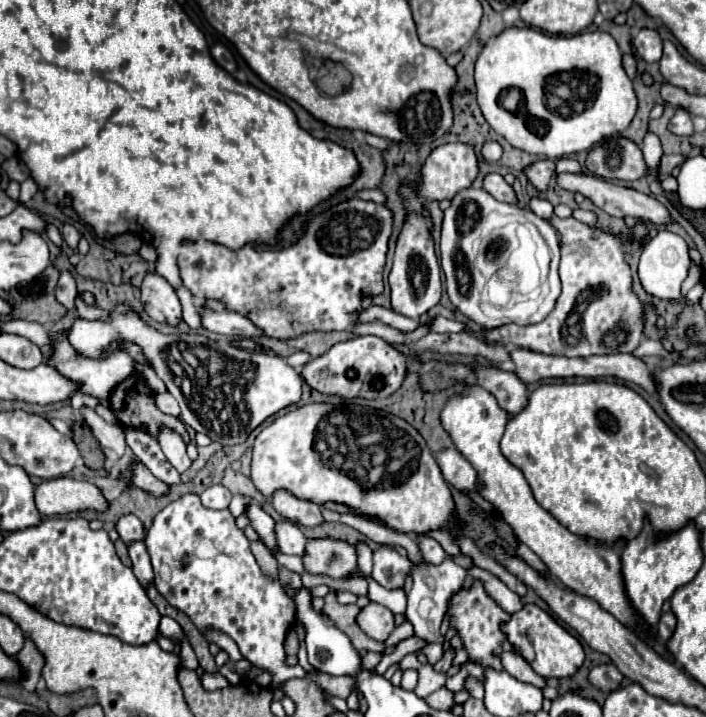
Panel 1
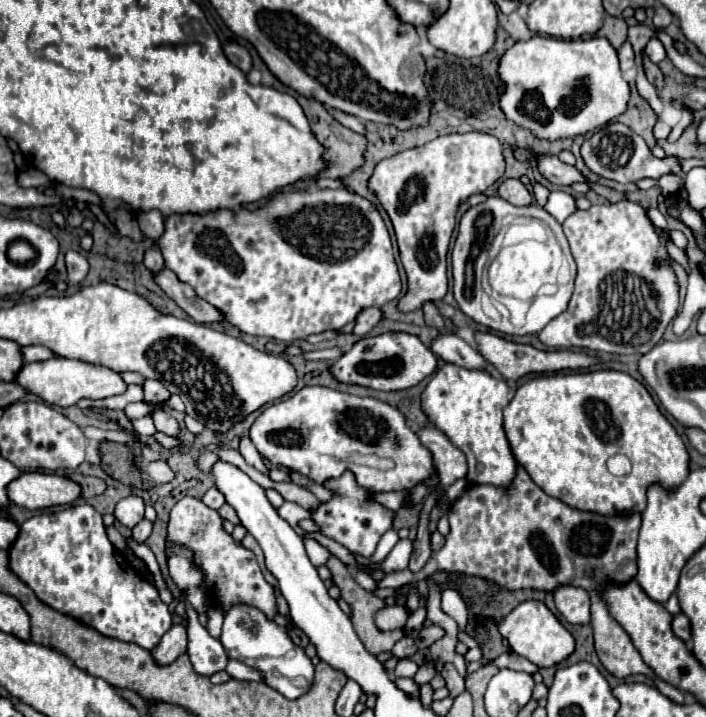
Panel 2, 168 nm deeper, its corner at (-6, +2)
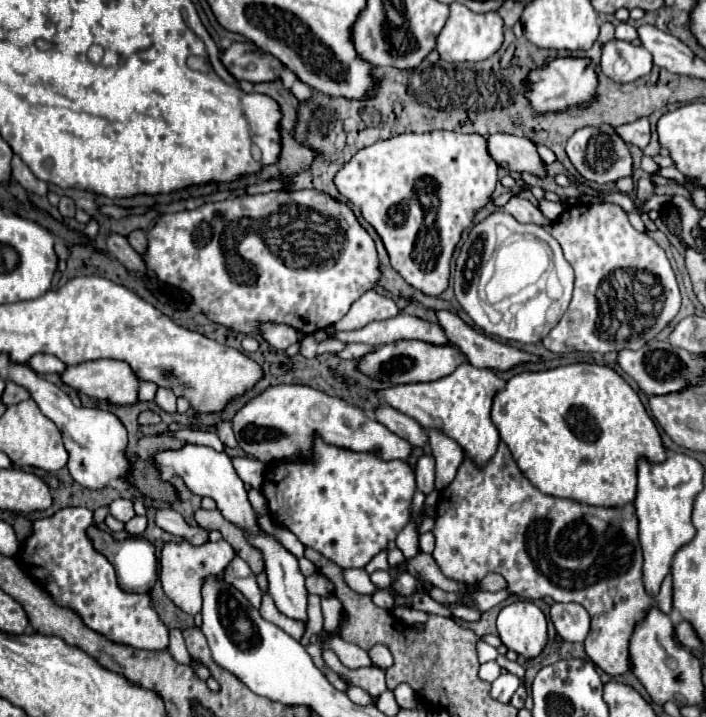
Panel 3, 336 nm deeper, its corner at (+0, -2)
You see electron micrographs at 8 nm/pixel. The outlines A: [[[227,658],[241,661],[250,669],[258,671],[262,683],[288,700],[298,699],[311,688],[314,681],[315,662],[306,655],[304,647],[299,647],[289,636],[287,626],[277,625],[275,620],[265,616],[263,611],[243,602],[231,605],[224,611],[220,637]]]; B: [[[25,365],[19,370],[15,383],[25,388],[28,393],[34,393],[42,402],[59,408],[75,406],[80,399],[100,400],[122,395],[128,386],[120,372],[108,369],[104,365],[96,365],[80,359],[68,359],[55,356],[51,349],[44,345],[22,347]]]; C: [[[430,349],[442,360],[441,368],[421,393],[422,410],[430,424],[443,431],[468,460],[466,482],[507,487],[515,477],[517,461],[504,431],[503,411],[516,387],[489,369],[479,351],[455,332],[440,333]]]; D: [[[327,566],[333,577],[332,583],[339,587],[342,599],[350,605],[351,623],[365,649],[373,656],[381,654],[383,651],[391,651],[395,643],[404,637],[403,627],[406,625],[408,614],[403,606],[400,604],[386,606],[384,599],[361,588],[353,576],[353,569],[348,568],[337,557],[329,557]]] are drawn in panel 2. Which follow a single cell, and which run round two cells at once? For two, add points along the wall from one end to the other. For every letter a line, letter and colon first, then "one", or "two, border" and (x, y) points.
A: one
B: two, border (54, 356), (46, 360), (26, 362)
C: two, border (443, 363), (445, 361), (467, 368), (488, 369)
D: two, border (385, 605), (374, 615), (374, 622), (383, 630), (402, 629)

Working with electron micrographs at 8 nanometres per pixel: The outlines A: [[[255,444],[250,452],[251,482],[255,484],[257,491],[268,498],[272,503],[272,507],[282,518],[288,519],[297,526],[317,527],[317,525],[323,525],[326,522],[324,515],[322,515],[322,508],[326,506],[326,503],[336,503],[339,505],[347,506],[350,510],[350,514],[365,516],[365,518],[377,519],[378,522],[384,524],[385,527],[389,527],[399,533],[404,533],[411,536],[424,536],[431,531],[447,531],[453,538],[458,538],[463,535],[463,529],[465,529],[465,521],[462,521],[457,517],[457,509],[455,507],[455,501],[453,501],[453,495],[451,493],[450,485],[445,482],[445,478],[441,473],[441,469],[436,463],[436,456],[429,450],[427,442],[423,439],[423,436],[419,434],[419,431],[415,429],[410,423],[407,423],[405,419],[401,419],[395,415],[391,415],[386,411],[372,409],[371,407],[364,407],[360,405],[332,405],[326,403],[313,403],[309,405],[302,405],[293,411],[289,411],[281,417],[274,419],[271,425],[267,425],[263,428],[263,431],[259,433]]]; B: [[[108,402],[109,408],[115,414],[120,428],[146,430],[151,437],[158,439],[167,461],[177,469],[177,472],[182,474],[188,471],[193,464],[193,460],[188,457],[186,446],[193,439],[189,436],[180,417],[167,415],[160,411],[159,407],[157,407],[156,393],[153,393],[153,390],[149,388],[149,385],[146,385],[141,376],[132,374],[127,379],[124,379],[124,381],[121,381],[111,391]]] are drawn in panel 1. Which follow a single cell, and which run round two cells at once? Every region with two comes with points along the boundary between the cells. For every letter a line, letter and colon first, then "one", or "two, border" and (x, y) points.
A: two, border (270, 500), (277, 490), (284, 489), (299, 498), (310, 500), (322, 507)
B: two, border (158, 438), (158, 433), (166, 427), (174, 430), (186, 445)

